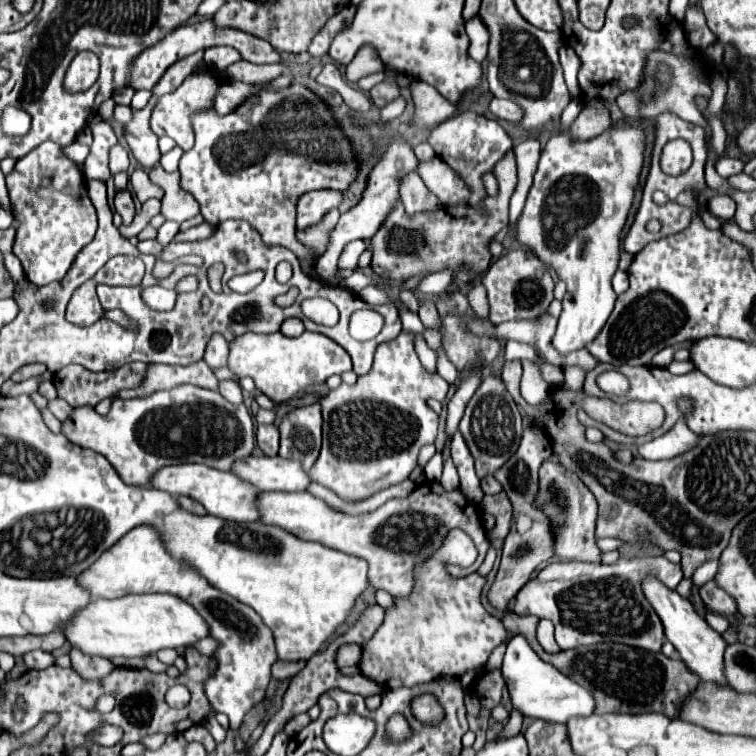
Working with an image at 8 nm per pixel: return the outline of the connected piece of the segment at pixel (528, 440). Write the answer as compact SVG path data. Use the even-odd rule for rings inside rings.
M525 428L517 452L507 460L507 464L503 464L503 468L499 468L499 472L493 474L501 482L505 494L513 504L513 526L503 544L503 556L497 576L487 590L489 604L499 612L509 612L511 596L519 592L519 588L533 576L535 568L541 562L553 558L553 534L551 534L549 520L533 506L533 498L539 488L539 480L537 480L539 460L543 458L545 458L545 440L541 440L541 432L531 432L531 428Z

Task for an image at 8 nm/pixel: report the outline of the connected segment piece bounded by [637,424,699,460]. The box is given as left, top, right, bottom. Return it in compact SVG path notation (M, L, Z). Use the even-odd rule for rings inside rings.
M677 424L663 436L639 446L637 450L647 460L667 460L687 452L687 448L691 448L695 442L699 442L699 436L695 436L685 424Z

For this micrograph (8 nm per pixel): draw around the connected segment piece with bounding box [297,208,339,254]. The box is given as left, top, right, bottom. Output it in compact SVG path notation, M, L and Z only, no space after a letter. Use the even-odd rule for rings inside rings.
M333 208L331 212L327 212L327 216L323 216L323 222L315 224L315 228L307 228L307 232L297 230L297 240L303 246L311 248L315 254L323 254L327 246L327 236L335 228L337 220L339 220L339 210Z

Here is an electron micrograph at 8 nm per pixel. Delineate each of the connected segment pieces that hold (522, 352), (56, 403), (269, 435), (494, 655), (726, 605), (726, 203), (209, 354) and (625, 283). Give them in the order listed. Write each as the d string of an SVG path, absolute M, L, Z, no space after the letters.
M509 340L505 346L505 360L515 360L517 356L535 356L535 350L529 344L519 344L517 340Z
M55 398L55 400L51 400L49 404L47 404L47 408L63 422L69 414L71 414L71 406L65 402L65 400L61 400L61 398Z
M273 424L257 426L257 444L267 456L277 456L279 452L279 430Z
M506 643L497 646L497 648L491 652L491 656L489 656L485 668L487 668L487 670L497 670L497 668L501 668L505 650Z
M713 580L707 582L701 590L699 590L699 596L703 600L703 606L705 606L705 612L715 612L715 614L721 614L721 616L731 616L731 614L737 614L737 604L735 600L723 592Z
M717 196L707 204L707 208L719 220L731 220L733 218L733 204L735 202L731 200L731 196Z
M219 334L211 336L211 340L207 342L207 348L205 348L205 356L203 356L203 360L209 364L209 368L225 366L227 356L229 356L227 340L223 340L223 336L219 336Z
M617 270L615 276L613 276L613 290L617 294L623 294L627 288L629 288L628 273L623 272L623 270Z

